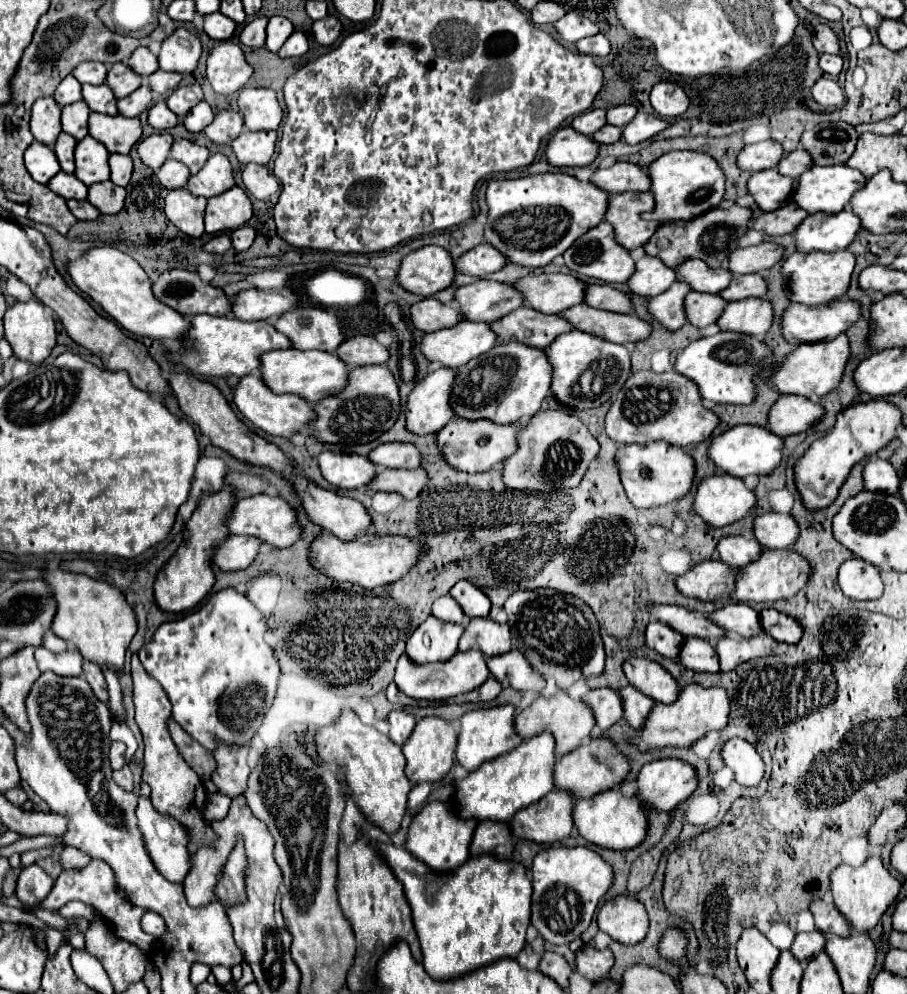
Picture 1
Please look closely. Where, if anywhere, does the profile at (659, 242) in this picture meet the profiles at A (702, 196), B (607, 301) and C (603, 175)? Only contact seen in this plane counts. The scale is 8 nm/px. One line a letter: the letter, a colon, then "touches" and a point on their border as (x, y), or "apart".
A: touches (691, 218)
B: apart
C: apart

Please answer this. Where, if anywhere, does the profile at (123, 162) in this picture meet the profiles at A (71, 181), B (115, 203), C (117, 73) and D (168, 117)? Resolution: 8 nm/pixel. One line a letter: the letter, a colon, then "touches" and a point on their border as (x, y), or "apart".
A: apart
B: touches (116, 184)
C: apart
D: apart

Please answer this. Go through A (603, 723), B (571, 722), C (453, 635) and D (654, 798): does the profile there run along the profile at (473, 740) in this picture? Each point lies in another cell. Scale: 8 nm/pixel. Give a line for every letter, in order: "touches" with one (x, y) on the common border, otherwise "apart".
A: apart
B: touches (515, 728)
C: apart
D: apart

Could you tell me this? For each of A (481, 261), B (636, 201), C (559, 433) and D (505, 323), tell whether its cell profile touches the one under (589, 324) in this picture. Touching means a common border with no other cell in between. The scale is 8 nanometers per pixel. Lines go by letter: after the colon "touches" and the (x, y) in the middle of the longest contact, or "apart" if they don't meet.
A: apart
B: apart
C: apart
D: touches (565, 320)

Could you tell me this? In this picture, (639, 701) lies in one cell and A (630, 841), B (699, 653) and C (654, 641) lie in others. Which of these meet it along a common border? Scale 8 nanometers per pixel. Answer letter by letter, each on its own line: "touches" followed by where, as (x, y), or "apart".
A: apart
B: apart
C: apart

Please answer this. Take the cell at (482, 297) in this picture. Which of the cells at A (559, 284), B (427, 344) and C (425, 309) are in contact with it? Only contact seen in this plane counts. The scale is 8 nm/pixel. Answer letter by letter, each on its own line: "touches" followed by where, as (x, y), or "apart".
A: touches (519, 291)
B: touches (476, 322)
C: touches (459, 313)

